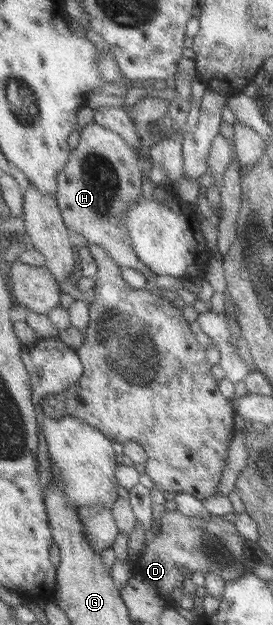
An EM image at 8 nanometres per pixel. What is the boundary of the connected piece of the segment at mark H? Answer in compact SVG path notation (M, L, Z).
M95 123L86 124L77 146L70 150L65 166L56 176L55 201L67 230L102 248L119 268L137 270L148 278L152 272L137 258L126 232L118 225L127 207L141 196L141 155L114 132Z

